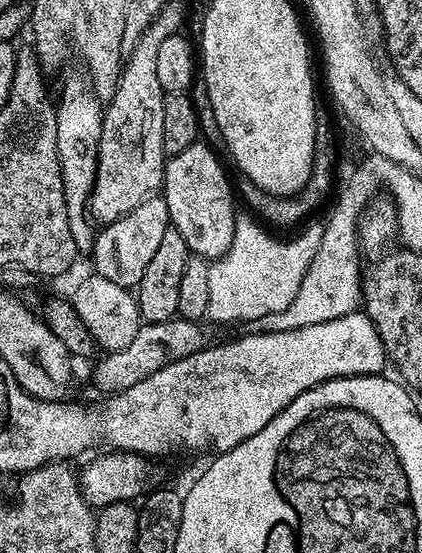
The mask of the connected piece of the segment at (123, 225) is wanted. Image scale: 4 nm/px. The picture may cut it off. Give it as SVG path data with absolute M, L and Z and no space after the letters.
M161 195L149 197L147 201L140 203L140 207L132 207L128 215L97 230L92 250L93 272L111 283L120 283L120 287L133 290L140 279L144 279L144 267L152 263L160 242L164 240L164 231L171 227L166 198Z

